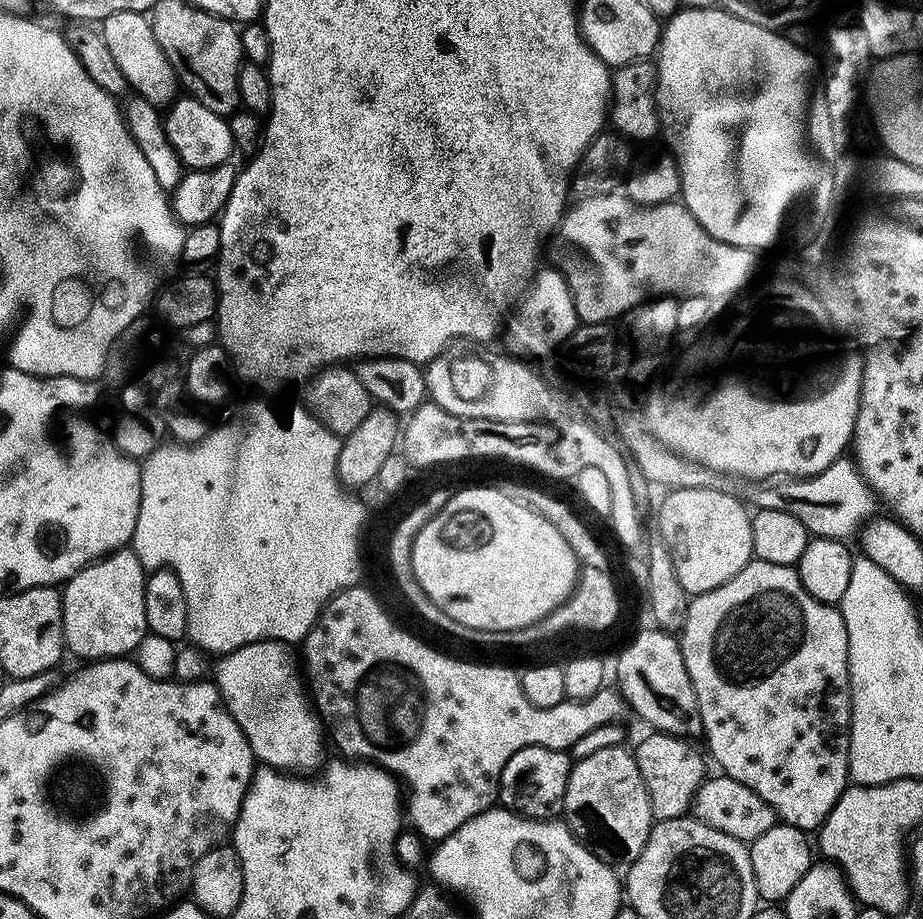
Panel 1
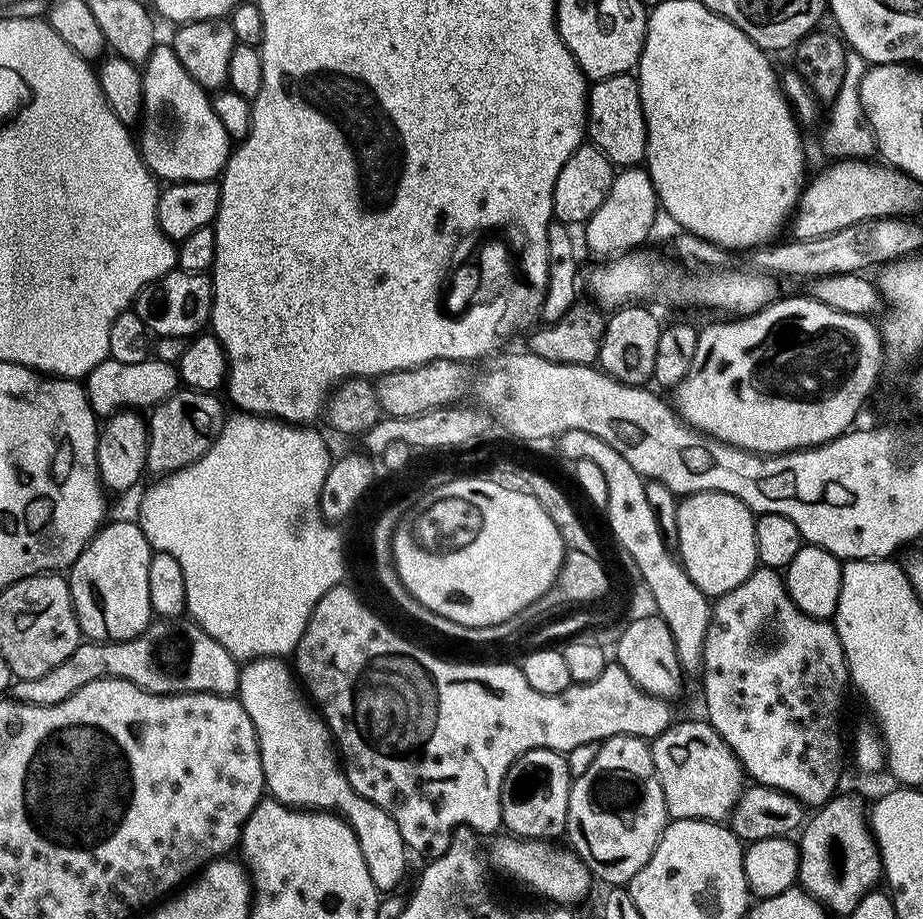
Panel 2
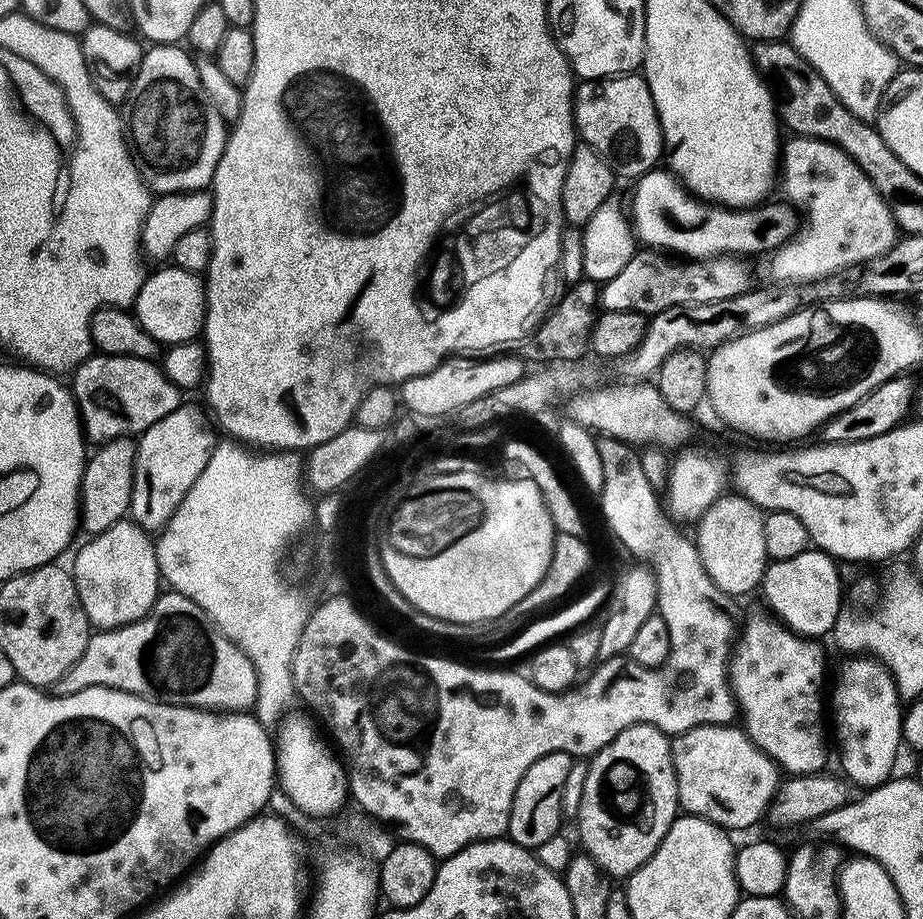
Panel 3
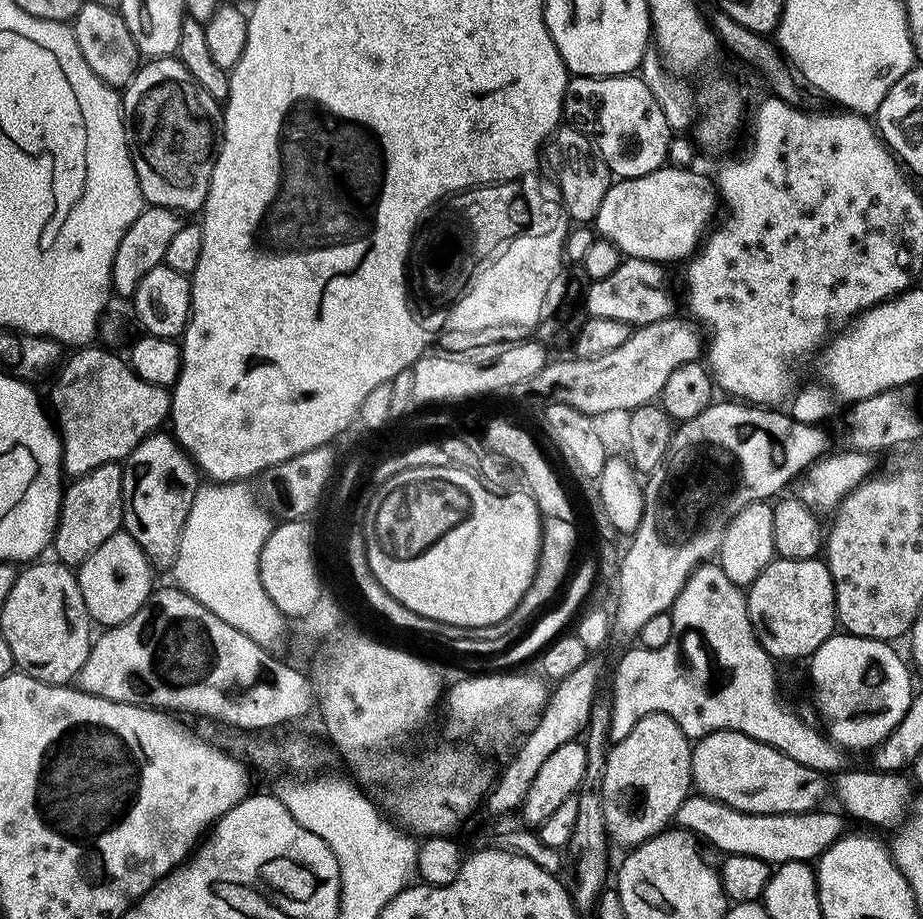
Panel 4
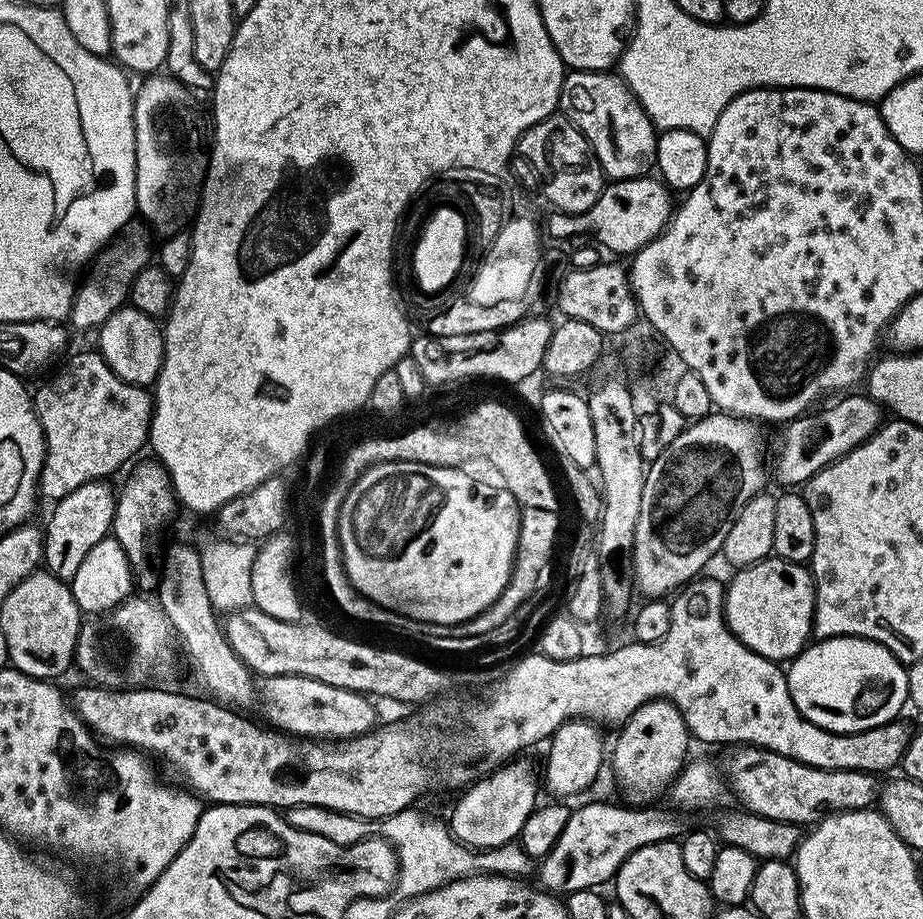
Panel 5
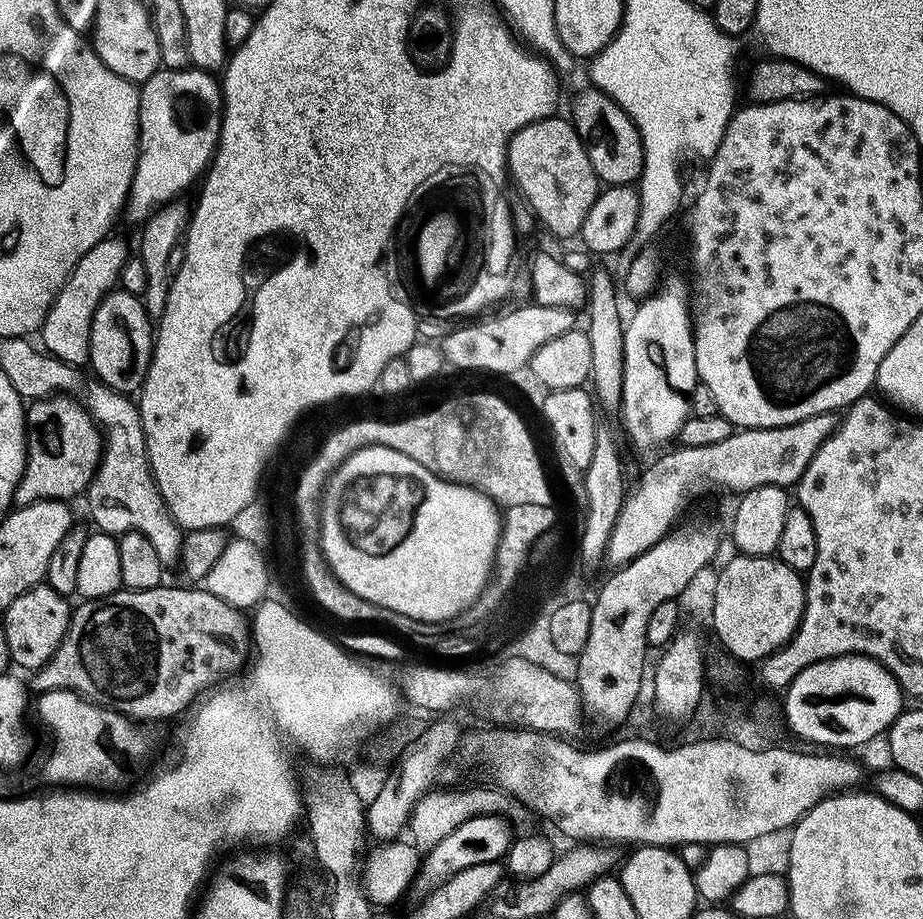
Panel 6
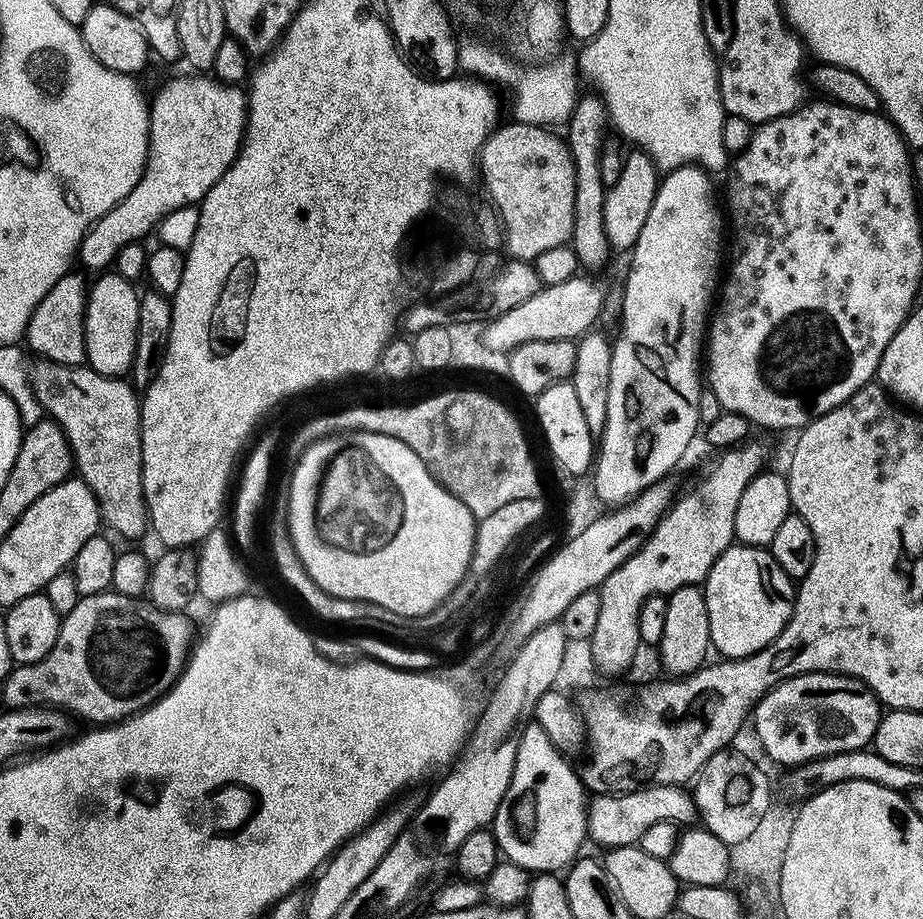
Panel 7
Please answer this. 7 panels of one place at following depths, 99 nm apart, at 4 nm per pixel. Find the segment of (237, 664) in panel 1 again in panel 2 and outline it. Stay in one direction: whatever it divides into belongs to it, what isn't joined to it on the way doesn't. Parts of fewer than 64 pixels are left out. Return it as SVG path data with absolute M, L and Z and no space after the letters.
M263 656L249 660L241 667L238 699L241 706L250 714L259 742L259 757L262 758L262 770L265 789L269 795L282 804L291 807L309 808L319 811L333 811L343 817L358 838L359 850L362 851L371 881L382 894L392 891L406 874L406 854L408 847L401 834L401 828L390 814L386 814L372 800L362 798L350 786L345 776L335 741L324 719L309 702L303 689L299 686L291 667L281 657Z

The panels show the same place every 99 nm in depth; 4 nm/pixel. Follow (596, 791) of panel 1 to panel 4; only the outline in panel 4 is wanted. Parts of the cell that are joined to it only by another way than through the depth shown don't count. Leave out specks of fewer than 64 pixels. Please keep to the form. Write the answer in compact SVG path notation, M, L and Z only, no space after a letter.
M653 712L639 719L626 738L607 751L601 797L607 837L633 848L665 831L692 790L692 747L689 737L668 715Z

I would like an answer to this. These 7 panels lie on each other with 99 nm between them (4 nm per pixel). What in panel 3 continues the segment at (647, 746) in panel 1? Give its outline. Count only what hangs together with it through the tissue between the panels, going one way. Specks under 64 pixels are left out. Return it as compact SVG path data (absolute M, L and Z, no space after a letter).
M703 724L675 737L671 745L679 807L687 815L701 816L725 830L752 828L765 817L770 802L780 791L782 770L767 752L754 743L743 727L732 724Z

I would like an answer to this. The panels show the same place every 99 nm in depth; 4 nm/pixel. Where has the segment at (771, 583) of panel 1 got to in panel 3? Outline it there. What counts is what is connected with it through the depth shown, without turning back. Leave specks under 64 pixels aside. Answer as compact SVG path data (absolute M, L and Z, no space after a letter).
M775 615L752 616L745 624L742 624L742 631L735 641L730 652L728 662L728 682L732 685L732 695L738 705L739 715L744 716L742 727L754 743L775 760L776 765L785 773L792 776L815 776L825 771L824 763L828 760L828 744L824 741L824 712L826 716L826 688L824 692L824 648L819 639L810 636L800 636L793 632L784 623L781 623Z

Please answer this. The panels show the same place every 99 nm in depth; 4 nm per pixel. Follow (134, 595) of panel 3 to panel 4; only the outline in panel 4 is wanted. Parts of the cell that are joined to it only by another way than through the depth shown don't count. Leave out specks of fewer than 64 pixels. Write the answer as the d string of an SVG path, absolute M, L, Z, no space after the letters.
M119 530L78 565L76 581L82 590L89 617L97 625L115 626L126 622L143 604L149 603L152 592L153 565L138 542L126 531Z

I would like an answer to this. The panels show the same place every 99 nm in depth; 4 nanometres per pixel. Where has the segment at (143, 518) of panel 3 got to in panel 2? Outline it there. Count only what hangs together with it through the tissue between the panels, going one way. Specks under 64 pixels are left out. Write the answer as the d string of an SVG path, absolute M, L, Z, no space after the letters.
M181 387L168 400L162 401L151 409L149 456L147 471L159 478L193 464L210 450L216 436L224 428L226 411L225 401L215 392L203 392L197 388Z

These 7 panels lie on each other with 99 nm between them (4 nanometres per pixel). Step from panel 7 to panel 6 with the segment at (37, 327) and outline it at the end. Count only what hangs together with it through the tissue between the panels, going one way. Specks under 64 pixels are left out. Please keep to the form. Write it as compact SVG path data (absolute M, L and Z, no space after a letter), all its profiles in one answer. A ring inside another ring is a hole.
M105 238L98 241L91 250L84 255L68 276L68 283L60 288L60 295L56 303L50 306L43 324L38 329L38 336L44 339L43 351L50 356L57 356L62 362L73 366L84 366L89 363L90 330L92 329L92 315L101 300L117 287L125 264L130 259L128 248L120 240ZM88 272L92 275L92 284L88 284Z

